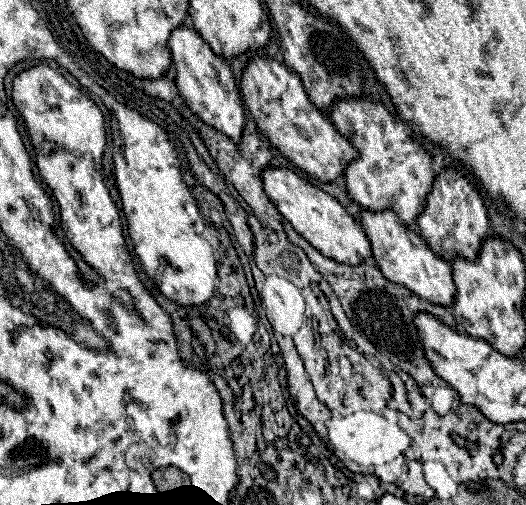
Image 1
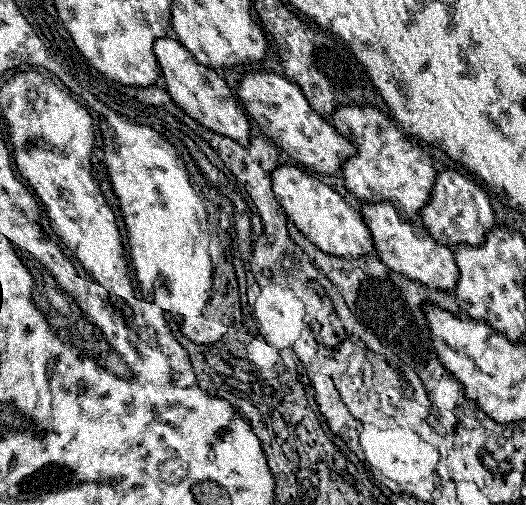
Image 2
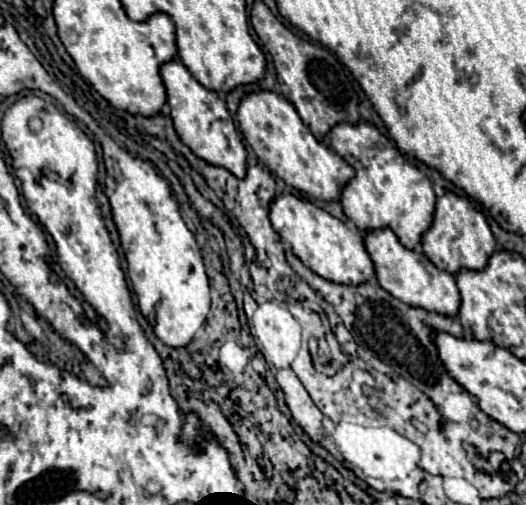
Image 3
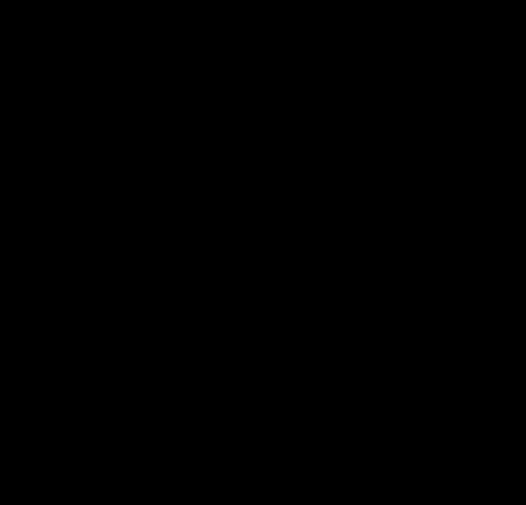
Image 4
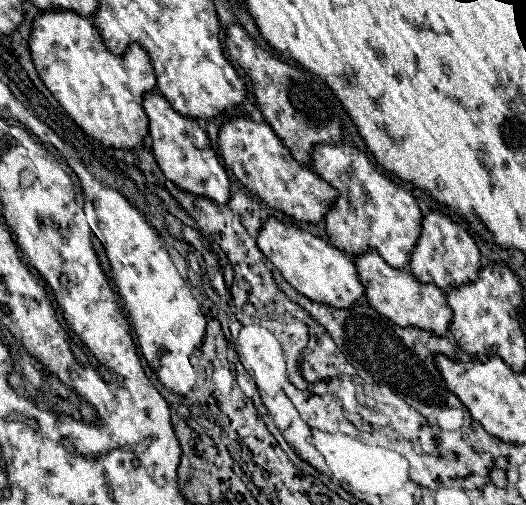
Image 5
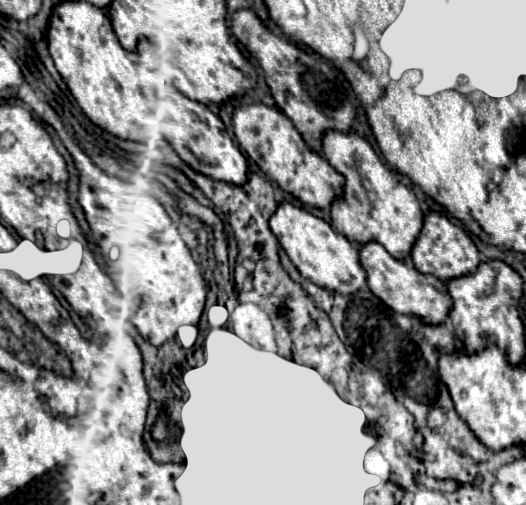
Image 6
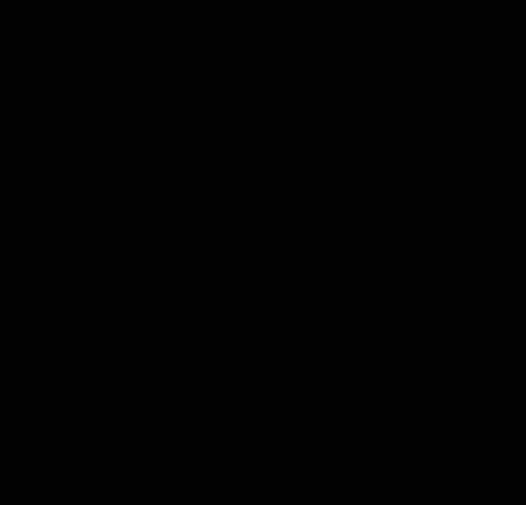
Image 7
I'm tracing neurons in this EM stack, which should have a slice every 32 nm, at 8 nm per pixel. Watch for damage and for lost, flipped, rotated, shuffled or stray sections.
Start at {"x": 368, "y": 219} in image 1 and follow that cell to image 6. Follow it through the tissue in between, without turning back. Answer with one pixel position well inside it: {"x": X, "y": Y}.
{"x": 405, "y": 289}

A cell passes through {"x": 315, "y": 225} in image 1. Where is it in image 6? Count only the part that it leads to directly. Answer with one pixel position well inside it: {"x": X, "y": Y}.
{"x": 322, "y": 255}

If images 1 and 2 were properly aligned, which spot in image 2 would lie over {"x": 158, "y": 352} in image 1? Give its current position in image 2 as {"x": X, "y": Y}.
{"x": 180, "y": 382}

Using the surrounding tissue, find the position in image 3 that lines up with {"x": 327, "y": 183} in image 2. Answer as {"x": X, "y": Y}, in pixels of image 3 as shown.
{"x": 325, "y": 208}

